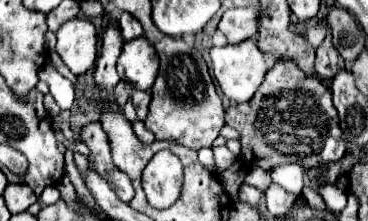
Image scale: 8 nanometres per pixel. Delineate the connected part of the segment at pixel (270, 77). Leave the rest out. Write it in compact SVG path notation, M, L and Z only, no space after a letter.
M277 60L249 102L225 110L225 124L239 130L241 146L251 148L249 168L271 170L287 162L313 168L339 162L347 152L329 86L313 74L305 74L293 60Z

